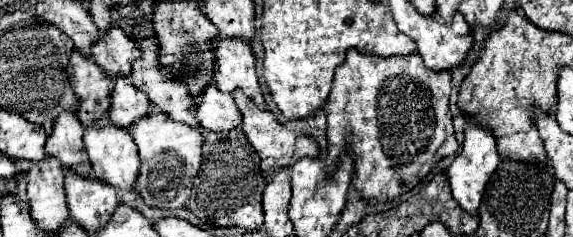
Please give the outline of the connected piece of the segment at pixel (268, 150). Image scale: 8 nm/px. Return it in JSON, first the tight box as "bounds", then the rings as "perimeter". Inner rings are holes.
{"bounds":[233,91,319,177],"perimeter":[[[243,91],[233,93],[233,99],[243,115],[243,131],[249,139],[249,143],[255,147],[255,151],[261,157],[261,171],[265,177],[271,177],[271,173],[275,173],[275,169],[279,169],[279,165],[293,165],[299,157],[317,157],[319,155],[319,145],[317,141],[313,141],[313,137],[295,131],[295,129],[287,129],[285,125],[281,125],[275,117],[275,113],[271,113],[269,109],[259,109],[251,99],[245,97]]]}

